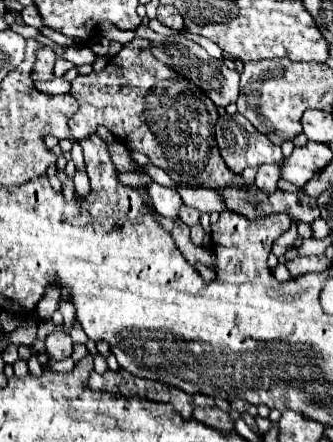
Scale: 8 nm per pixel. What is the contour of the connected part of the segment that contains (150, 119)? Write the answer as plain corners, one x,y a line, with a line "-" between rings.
133,39
125,43
121,53
111,57
103,71
73,79
70,93
79,103
77,113
69,119
69,131
75,141
85,139
97,127
103,125
129,149
145,153
151,159
151,163
161,167
177,185
223,189
227,187
227,183
233,181
235,175
223,163
215,143
215,123
219,117
215,103
211,103
211,99
207,99
207,95
203,95
199,87
187,83
187,79
179,77
175,71
159,63
149,51
149,41

